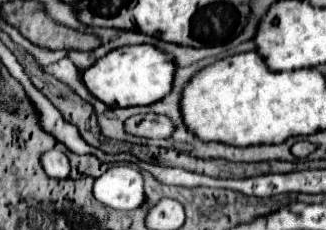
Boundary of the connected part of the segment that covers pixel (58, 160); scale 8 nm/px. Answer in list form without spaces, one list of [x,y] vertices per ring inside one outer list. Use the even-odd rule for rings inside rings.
[[[57,149],[45,151],[45,155],[41,155],[41,165],[45,167],[45,173],[53,179],[65,179],[69,175],[69,161]]]

